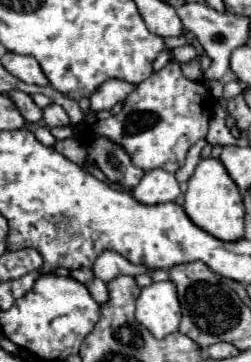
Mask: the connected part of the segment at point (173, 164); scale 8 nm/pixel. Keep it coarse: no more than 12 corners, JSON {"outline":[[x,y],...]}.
{"outline":[[180,62],[86,134],[174,174],[206,138],[214,98]]}

